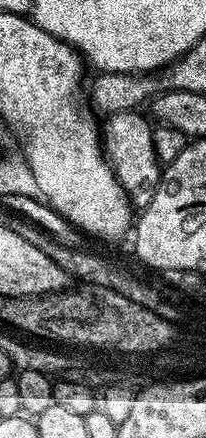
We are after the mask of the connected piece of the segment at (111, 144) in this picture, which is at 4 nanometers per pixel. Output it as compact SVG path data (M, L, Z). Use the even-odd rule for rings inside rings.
M125 110L109 115L104 122L104 153L114 169L118 182L124 188L131 207L144 208L152 204L158 182L162 178L163 167L156 156L154 147L154 126L145 113Z

